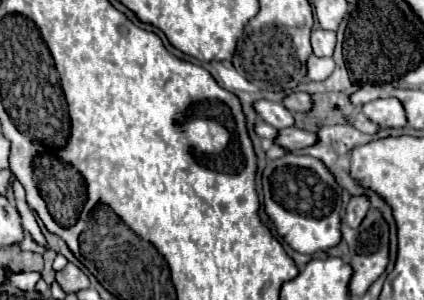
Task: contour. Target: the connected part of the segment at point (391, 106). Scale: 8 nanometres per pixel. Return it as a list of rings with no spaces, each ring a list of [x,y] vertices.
[[[384,98],[374,100],[362,106],[362,114],[380,126],[388,128],[404,128],[406,126],[406,112],[402,110],[402,104],[396,98]]]

